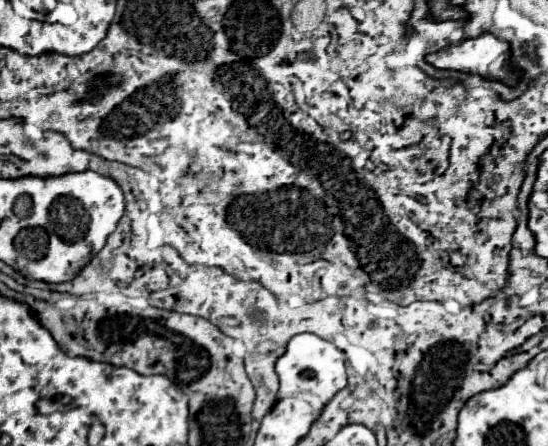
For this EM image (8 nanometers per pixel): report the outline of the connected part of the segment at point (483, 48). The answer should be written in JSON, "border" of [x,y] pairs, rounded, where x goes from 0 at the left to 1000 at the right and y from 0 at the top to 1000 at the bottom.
{"border":[[[881,76],[874,85],[849,90],[845,99],[830,99],[816,112],[783,121],[779,135],[797,152],[812,152],[812,157],[827,152],[827,157],[845,157],[859,166],[881,166],[881,157],[925,112],[929,112],[925,94],[903,81]]]}

